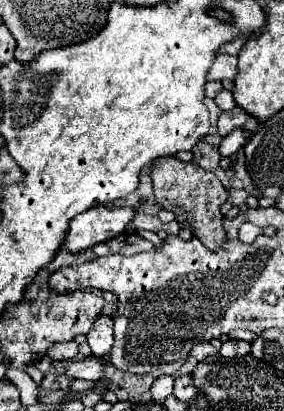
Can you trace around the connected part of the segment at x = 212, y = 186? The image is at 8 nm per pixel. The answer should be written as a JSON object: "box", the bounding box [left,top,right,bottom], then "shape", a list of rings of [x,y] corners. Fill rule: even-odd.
{"box":[150,156,228,248],"shape":[[[164,156],[150,164],[150,176],[154,182],[154,196],[156,202],[164,208],[176,214],[176,222],[180,228],[192,230],[192,234],[206,244],[206,248],[220,248],[224,242],[224,228],[222,228],[222,212],[220,206],[228,198],[228,190],[222,186],[222,182],[208,170],[200,168],[192,162],[182,162],[176,156]]]}

